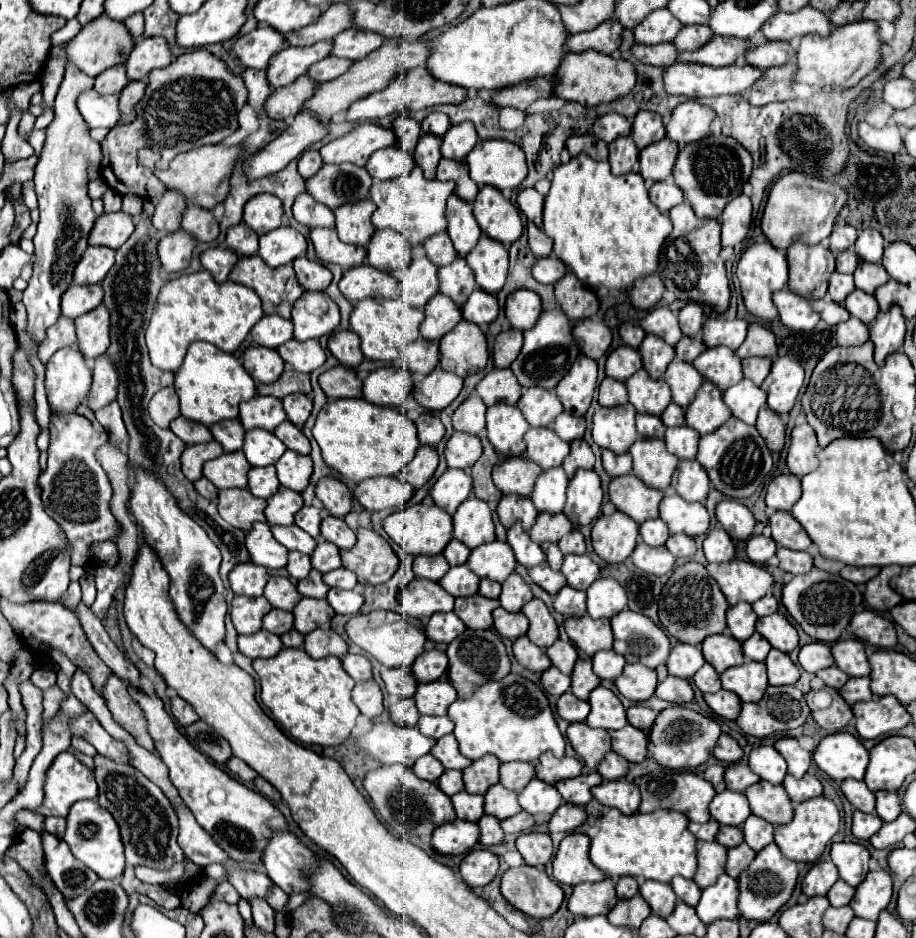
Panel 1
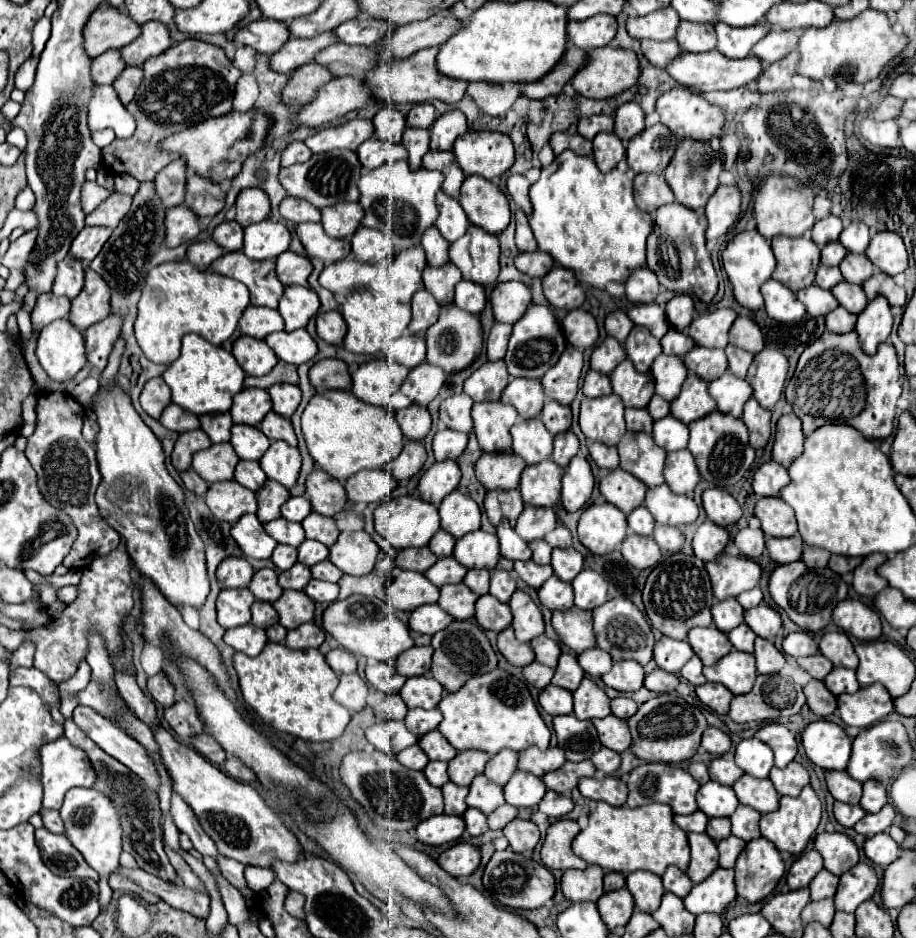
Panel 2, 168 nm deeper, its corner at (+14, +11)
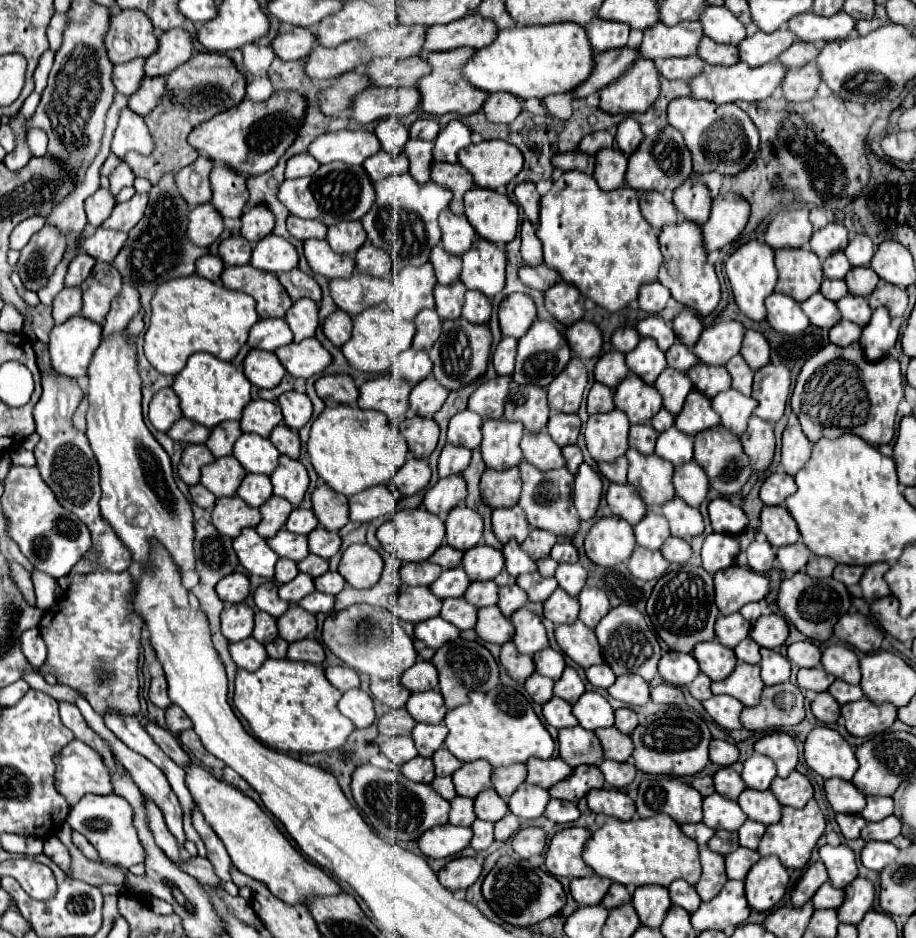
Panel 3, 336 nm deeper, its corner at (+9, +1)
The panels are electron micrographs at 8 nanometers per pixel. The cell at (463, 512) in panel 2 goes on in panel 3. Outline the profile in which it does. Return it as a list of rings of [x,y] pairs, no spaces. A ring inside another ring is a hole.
[[[463,503],[457,505],[447,521],[445,521],[445,527],[447,527],[447,535],[445,535],[445,543],[455,547],[455,549],[461,549],[461,551],[467,551],[475,545],[481,543],[481,537],[483,537],[483,521],[481,521],[481,515],[469,507],[465,507]]]

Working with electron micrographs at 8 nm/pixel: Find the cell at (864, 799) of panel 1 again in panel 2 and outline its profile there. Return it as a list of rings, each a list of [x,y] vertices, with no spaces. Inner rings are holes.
[[[826,771],[826,787],[836,801],[858,805],[862,797],[862,783],[854,781],[846,771]]]

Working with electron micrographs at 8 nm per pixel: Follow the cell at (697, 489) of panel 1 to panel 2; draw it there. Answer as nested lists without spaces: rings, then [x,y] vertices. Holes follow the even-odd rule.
[[[688,449],[668,453],[666,465],[664,465],[664,479],[666,479],[668,487],[678,495],[694,491],[694,487],[700,481],[700,473],[698,473],[694,457],[692,457],[692,453],[688,453]]]

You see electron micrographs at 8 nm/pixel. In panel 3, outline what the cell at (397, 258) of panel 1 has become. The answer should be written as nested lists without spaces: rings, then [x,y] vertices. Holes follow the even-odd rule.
[[[365,243],[355,257],[357,263],[357,271],[365,273],[365,275],[373,275],[373,277],[387,277],[393,269],[393,263],[389,259],[389,255],[377,247],[373,247],[371,243]]]

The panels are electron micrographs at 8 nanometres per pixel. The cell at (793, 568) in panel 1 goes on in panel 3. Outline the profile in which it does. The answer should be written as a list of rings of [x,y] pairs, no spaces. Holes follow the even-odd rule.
[[[801,541],[793,545],[785,545],[777,551],[777,561],[781,563],[781,569],[787,575],[795,575],[797,571],[803,571],[809,557],[811,557],[811,551]]]

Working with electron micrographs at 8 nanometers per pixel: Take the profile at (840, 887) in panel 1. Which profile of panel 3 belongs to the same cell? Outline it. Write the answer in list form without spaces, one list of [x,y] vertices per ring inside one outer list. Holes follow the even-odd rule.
[[[827,881],[825,885],[819,887],[817,895],[813,895],[811,901],[813,901],[815,909],[837,909],[837,907],[841,907],[843,899],[845,899],[845,891],[843,891],[843,889],[835,889],[835,887]]]

